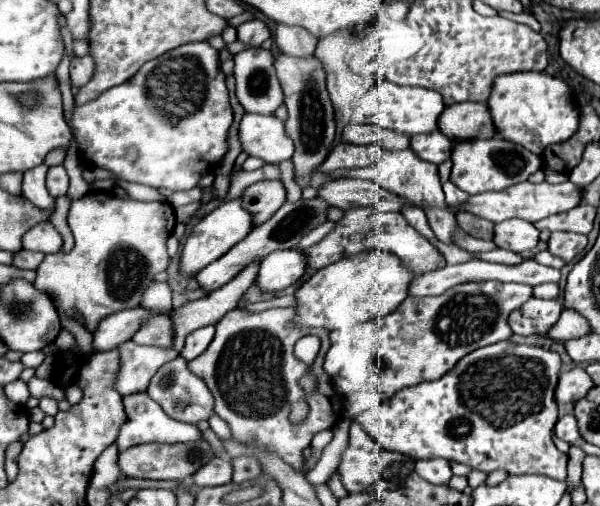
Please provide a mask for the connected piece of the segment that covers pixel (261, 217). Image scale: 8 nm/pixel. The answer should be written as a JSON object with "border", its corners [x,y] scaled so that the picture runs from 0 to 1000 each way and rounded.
{"border":[[[467,356],[427,360],[407,375],[403,395],[407,411],[423,427],[423,443],[430,447],[477,399],[477,372]]]}

